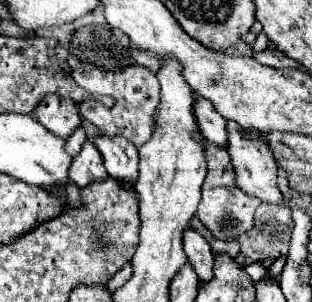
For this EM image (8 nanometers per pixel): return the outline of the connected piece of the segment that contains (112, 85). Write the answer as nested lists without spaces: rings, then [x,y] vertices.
[[[79,63],[79,67],[71,71],[71,77],[77,81],[79,87],[91,93],[113,95],[117,101],[113,109],[107,109],[95,99],[83,99],[79,103],[79,111],[83,119],[91,121],[95,127],[99,127],[107,135],[127,137],[135,147],[141,147],[145,141],[151,139],[151,133],[155,129],[155,113],[159,107],[159,81],[147,67],[127,65],[119,71],[105,71],[91,63]]]

